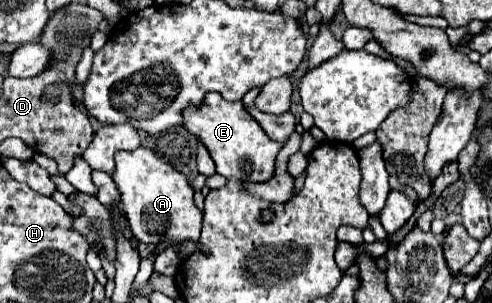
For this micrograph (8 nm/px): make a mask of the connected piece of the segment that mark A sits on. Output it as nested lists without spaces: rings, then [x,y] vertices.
[[[137,148],[133,152],[117,152],[115,154],[115,174],[113,180],[121,192],[121,206],[123,212],[127,216],[129,228],[131,228],[131,236],[141,242],[141,244],[149,244],[149,246],[159,246],[159,244],[167,244],[177,248],[183,242],[197,242],[199,234],[201,234],[201,224],[203,224],[203,212],[195,206],[193,202],[193,188],[189,186],[187,178],[171,168],[171,164],[159,160],[149,148]]]

